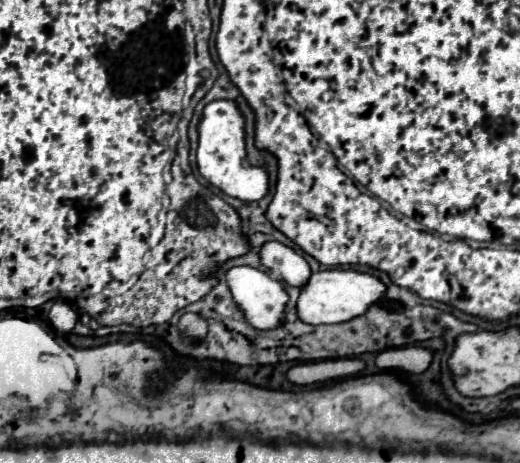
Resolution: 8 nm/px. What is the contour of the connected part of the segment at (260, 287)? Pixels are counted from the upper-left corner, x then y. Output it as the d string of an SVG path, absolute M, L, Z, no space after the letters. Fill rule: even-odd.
M252 267L230 269L226 275L226 281L228 281L228 287L232 291L236 305L244 311L250 325L254 325L256 329L274 329L274 327L284 325L284 309L286 309L286 303L290 297L284 289L282 281L270 277L268 273L264 273L260 269L252 269Z

